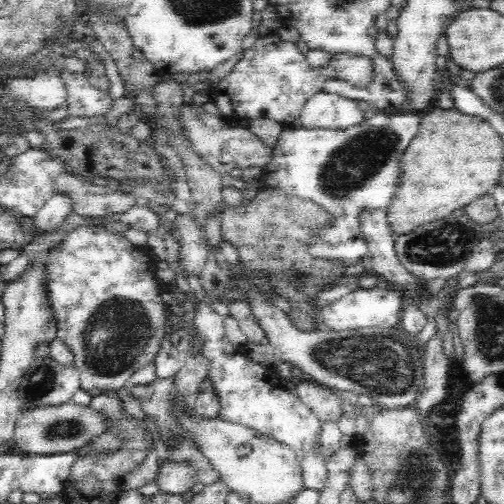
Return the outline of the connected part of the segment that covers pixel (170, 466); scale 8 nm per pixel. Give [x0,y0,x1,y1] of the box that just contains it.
[157,462,198,495]

